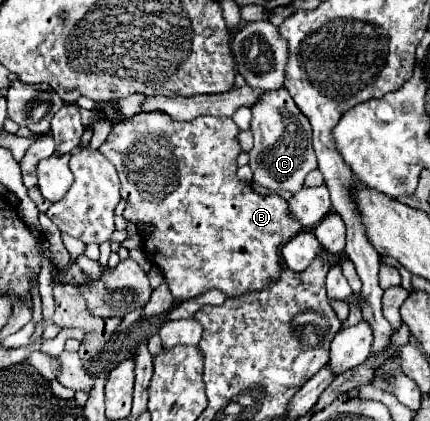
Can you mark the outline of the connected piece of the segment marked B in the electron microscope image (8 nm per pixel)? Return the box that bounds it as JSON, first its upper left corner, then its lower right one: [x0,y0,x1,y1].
[99,112,301,300]

